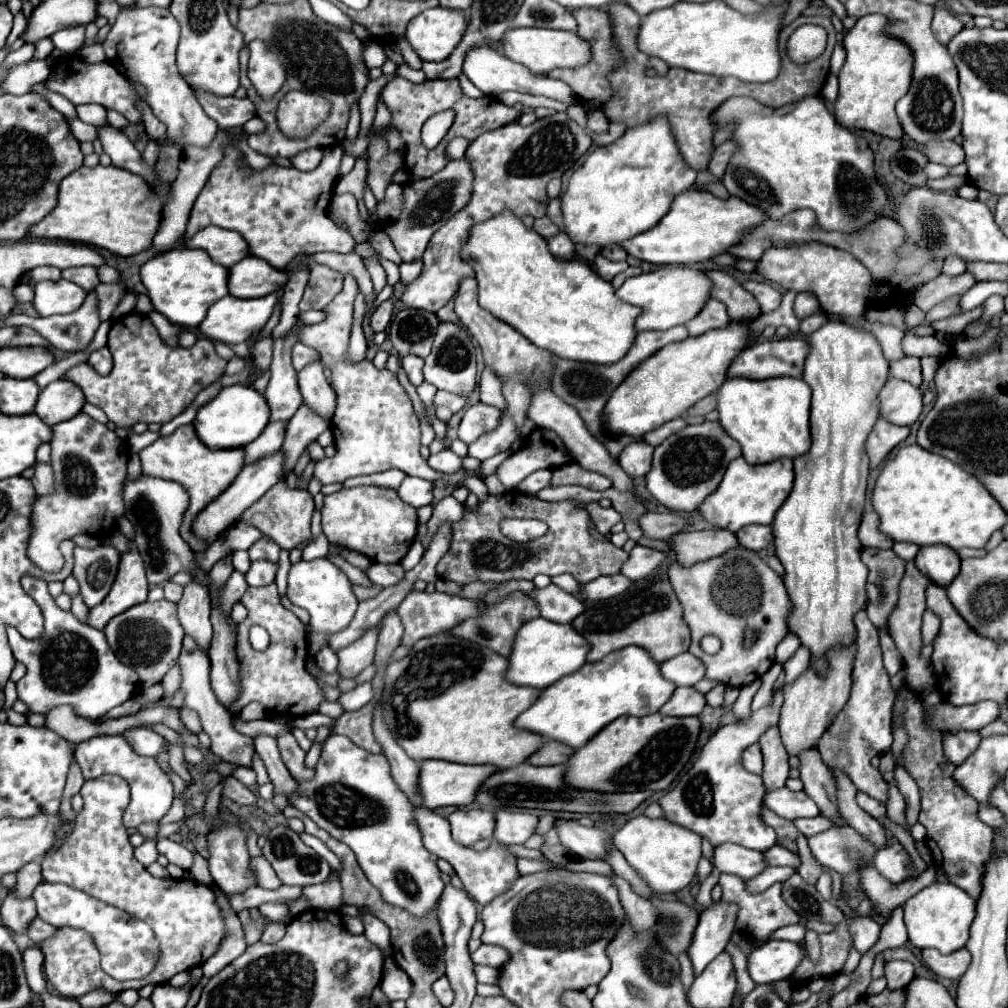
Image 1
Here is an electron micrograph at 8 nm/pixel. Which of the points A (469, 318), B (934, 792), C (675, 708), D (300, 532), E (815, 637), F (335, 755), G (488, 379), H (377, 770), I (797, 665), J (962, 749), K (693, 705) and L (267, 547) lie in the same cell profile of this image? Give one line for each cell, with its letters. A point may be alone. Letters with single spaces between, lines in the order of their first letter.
A
B
C K
D
E
F H
G
I
J
L

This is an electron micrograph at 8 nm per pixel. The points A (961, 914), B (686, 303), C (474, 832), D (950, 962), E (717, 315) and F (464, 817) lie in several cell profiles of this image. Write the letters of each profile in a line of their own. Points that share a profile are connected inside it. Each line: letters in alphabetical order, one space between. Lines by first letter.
A
B
C F
D
E

